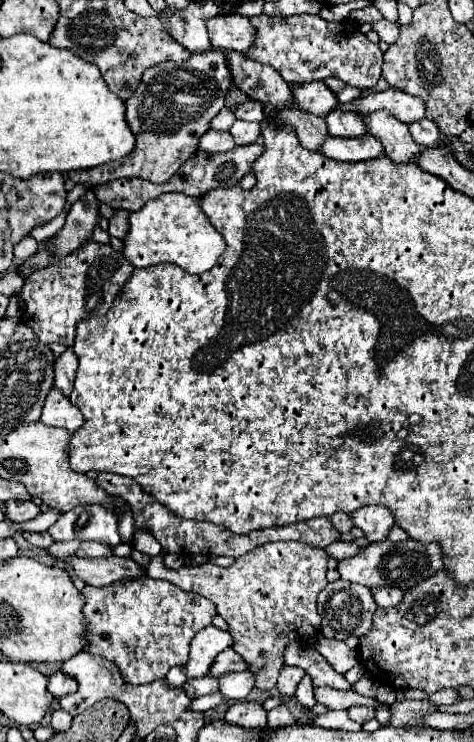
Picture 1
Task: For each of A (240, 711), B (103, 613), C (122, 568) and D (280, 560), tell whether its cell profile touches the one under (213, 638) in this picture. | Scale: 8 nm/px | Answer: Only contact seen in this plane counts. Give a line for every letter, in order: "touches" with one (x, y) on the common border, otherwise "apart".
A: apart
B: touches (191, 640)
C: apart
D: touches (231, 637)

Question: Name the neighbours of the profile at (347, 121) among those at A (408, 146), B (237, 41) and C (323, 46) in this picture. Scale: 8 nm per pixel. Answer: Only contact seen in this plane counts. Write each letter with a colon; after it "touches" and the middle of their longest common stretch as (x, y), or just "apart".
A: touches (365, 124)
B: apart
C: apart

